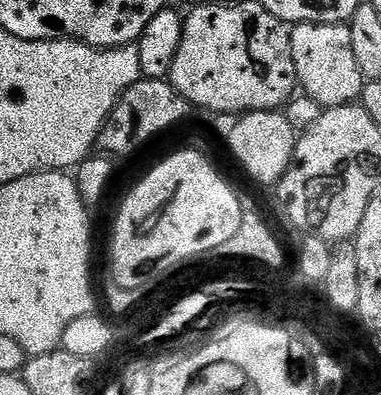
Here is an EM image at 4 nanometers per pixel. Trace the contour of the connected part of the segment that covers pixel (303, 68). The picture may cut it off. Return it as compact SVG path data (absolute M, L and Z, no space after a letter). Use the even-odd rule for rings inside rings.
M307 23L292 26L291 55L297 72L297 84L304 96L315 99L325 109L354 104L365 92L365 77L359 71L355 51L351 47L351 31L348 24L328 25Z

